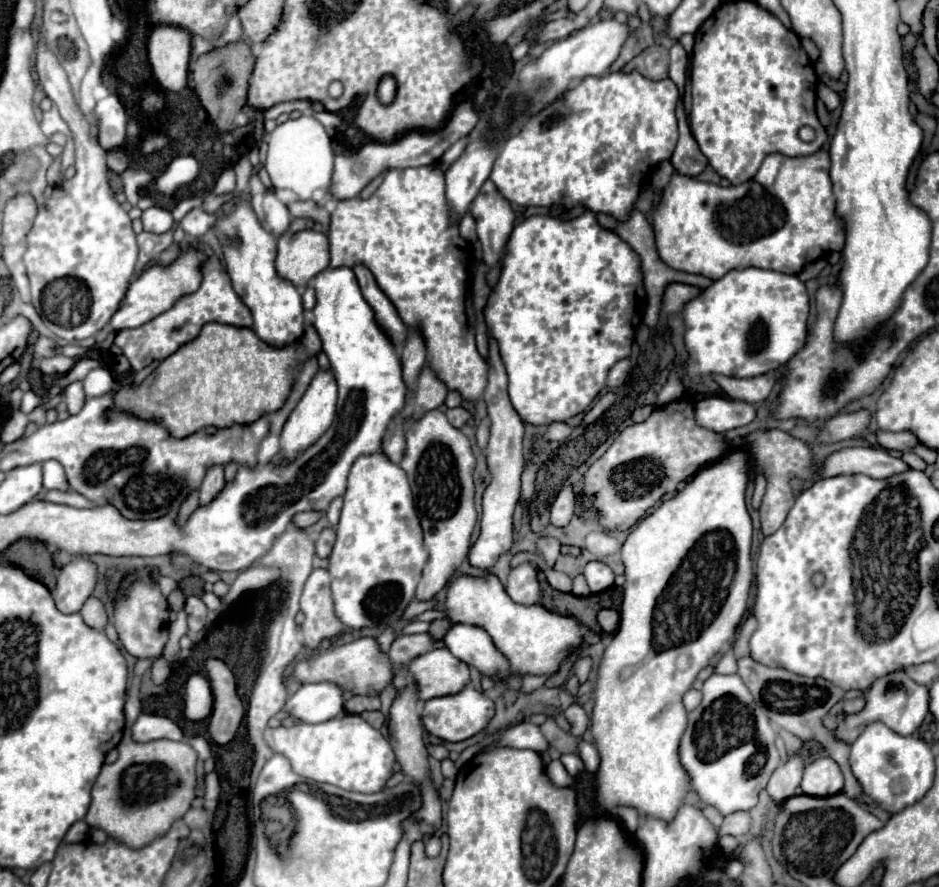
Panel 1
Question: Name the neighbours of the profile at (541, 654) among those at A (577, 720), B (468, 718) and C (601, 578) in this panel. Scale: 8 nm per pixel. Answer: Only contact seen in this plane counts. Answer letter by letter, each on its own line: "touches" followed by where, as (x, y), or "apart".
A: apart
B: apart
C: apart

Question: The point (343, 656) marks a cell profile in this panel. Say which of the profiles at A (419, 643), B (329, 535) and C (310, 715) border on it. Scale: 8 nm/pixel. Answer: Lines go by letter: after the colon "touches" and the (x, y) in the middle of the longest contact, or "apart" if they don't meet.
A: touches (390, 666)
B: apart
C: touches (326, 681)

